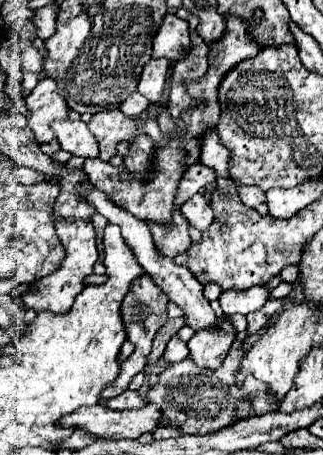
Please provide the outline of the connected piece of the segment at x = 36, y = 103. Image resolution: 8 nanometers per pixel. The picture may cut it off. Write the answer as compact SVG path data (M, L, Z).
M42 77L34 91L26 97L26 105L30 111L28 125L34 131L38 143L46 143L54 139L54 131L50 127L56 119L68 119L68 105L58 95L56 83L50 77Z

